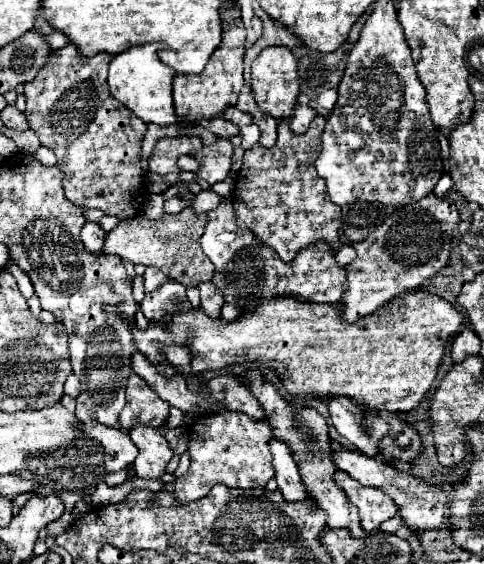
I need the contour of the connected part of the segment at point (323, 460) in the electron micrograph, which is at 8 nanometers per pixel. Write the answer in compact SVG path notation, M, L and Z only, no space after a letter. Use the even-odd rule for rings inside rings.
M249 370L249 390L257 396L257 400L261 402L265 414L267 414L267 422L273 426L273 434L277 440L283 440L291 454L293 460L299 466L299 472L303 476L303 484L307 488L307 492L311 494L311 498L319 504L321 510L325 510L327 514L327 526L329 528L347 528L349 534L353 538L367 538L373 536L375 532L365 532L359 526L359 516L357 516L357 508L353 504L349 504L349 500L345 498L345 492L341 492L341 488L337 488L337 484L333 482L333 460L331 460L331 440L329 440L329 428L325 418L313 410L313 408L305 408L305 406L291 406L287 404L277 388L273 384L263 382L261 372L259 370ZM273 408L277 408L277 412L273 412Z

